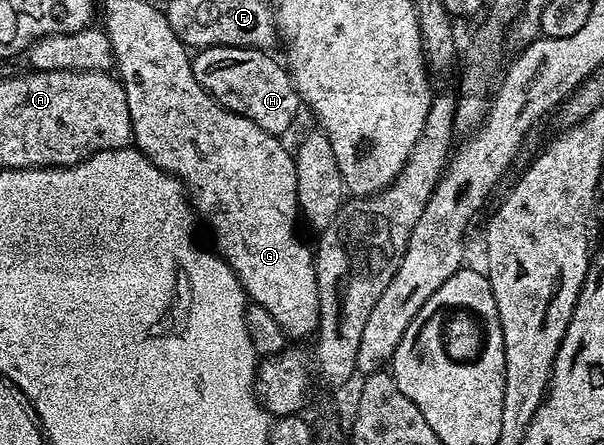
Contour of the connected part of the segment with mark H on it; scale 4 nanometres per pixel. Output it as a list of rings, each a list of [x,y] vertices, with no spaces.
[[[211,46],[192,55],[195,80],[225,110],[235,112],[263,128],[263,132],[285,136],[297,118],[297,109],[303,103],[288,69],[272,58],[272,53],[264,50],[252,50],[249,46]]]

